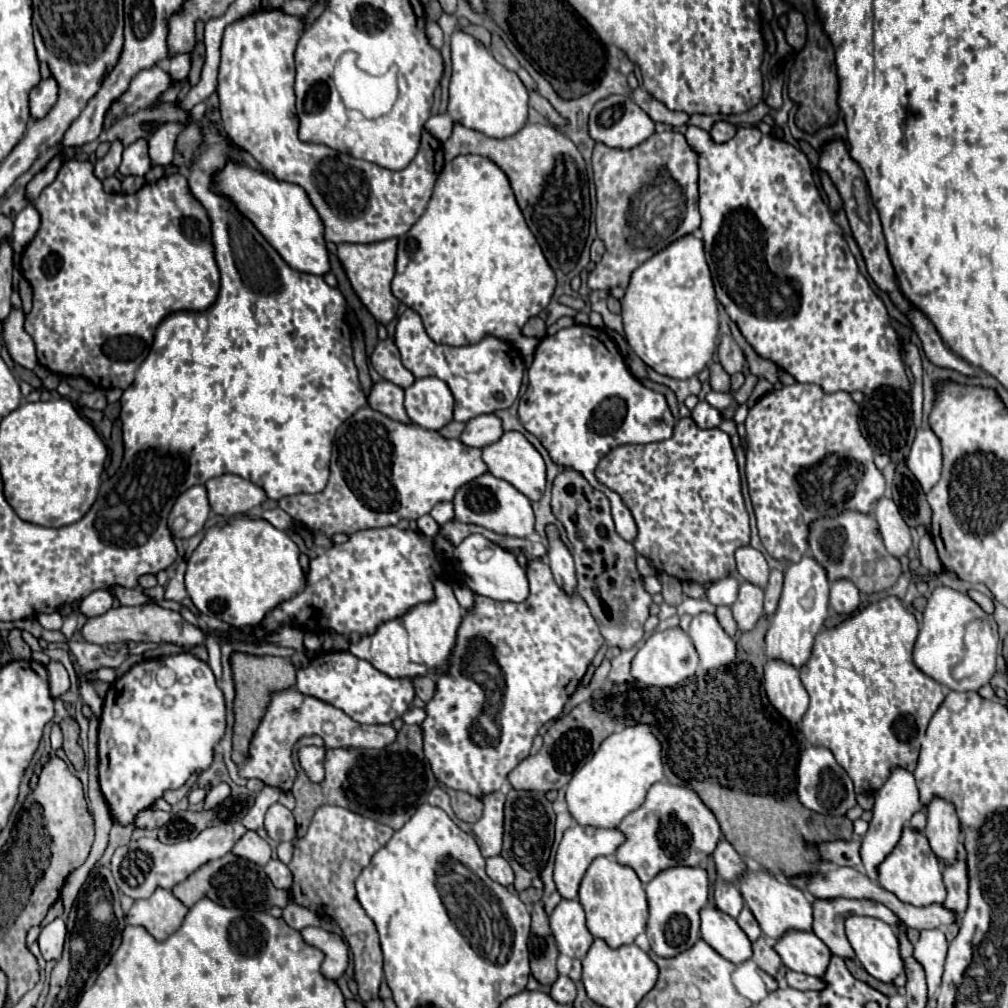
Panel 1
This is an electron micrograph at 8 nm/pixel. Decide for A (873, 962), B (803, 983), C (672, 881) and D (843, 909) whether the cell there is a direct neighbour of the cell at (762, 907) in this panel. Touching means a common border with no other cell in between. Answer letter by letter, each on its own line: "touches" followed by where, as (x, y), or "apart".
A: apart
B: apart
C: apart
D: touches (812, 915)

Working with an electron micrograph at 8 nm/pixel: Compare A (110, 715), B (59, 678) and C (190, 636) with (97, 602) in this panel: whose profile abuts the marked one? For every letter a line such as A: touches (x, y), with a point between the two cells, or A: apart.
A: apart
B: apart
C: touches (102, 613)

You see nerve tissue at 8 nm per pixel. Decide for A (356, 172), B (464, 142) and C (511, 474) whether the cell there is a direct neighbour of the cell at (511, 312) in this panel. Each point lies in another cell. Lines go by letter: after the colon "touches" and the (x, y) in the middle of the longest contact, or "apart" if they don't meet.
A: touches (426, 204)
B: touches (515, 200)
C: apart

